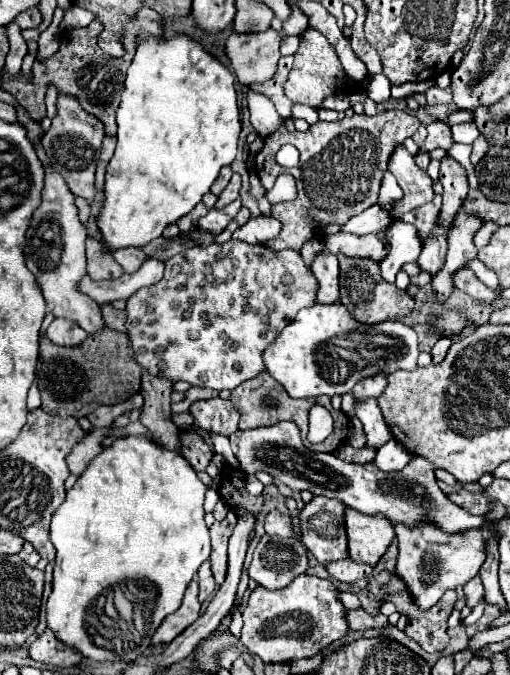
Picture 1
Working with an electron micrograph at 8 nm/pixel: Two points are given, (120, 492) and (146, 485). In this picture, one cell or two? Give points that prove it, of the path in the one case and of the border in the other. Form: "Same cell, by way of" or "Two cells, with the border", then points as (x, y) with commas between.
Same cell, by way of (144, 475)

